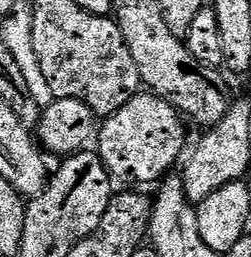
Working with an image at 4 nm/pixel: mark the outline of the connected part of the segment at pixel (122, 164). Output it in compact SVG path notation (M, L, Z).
M139 92L130 98L115 114L109 115L106 122L101 123L96 134L96 153L102 157L107 172L111 179L122 182L155 182L161 183L164 176L171 173L170 170L183 157L182 149L186 146L186 126L187 123L180 117L179 110L167 99L157 96L151 92Z

